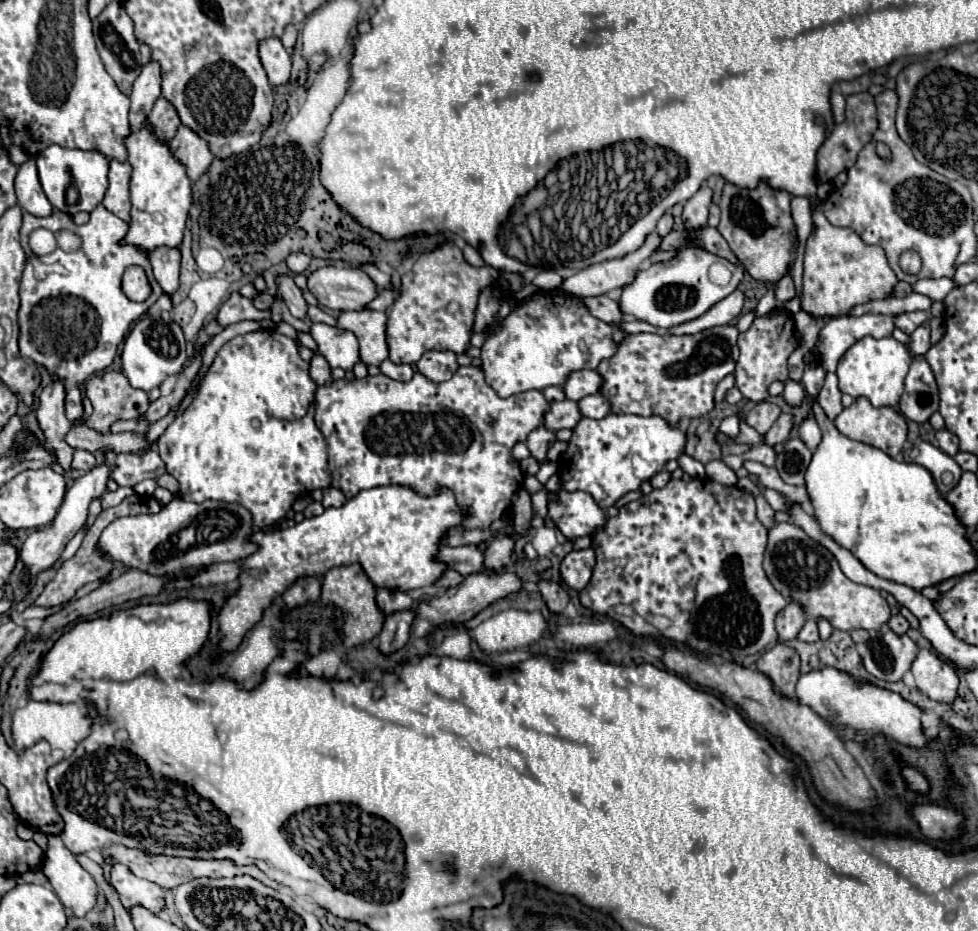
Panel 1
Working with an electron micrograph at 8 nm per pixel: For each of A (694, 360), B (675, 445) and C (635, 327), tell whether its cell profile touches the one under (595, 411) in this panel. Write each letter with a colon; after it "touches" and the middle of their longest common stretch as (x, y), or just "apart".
A: touches (606, 399)
B: touches (596, 418)
C: apart

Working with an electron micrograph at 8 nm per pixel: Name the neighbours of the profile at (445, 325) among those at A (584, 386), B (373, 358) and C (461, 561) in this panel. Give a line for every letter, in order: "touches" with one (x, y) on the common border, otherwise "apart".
A: apart
B: touches (385, 335)
C: apart

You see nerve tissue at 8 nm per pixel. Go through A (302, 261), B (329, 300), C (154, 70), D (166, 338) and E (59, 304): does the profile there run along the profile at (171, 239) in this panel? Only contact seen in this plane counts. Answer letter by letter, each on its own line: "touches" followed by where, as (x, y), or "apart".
A: apart
B: apart
C: touches (140, 128)
D: apart
E: touches (124, 238)

